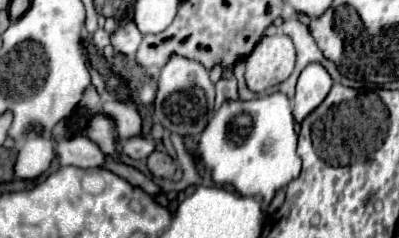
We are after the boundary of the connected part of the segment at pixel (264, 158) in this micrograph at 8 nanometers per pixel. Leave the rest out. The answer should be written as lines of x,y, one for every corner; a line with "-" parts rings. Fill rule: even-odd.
276,92
250,102
226,102
202,132
198,150
216,184
232,184
240,194
254,194
254,198
262,198
262,204
266,208
274,192
278,188
284,188
300,174
296,138
298,136
294,132
292,104
286,94
-
244,114
252,118
252,124
246,128
238,128
236,124
236,130
232,132
234,118

